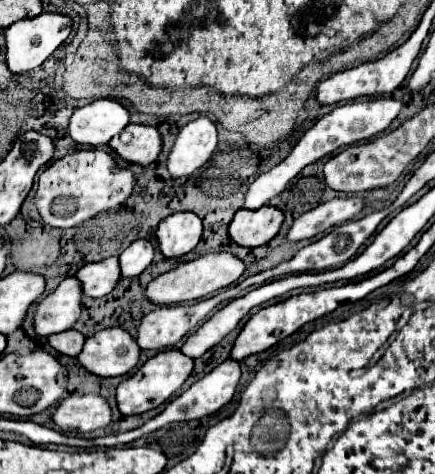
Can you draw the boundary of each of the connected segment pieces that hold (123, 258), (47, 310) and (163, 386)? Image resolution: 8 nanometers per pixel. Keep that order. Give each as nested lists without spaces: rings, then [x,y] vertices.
[[[136,239],[120,255],[122,277],[136,277],[136,275],[140,275],[152,263],[152,257],[154,257],[154,247],[152,247],[150,239]]]
[[[66,277],[52,295],[38,301],[34,315],[36,333],[48,337],[72,329],[82,313],[80,309],[82,295],[84,295],[82,283],[76,277]]]
[[[170,349],[170,351],[162,351],[156,357],[148,359],[132,377],[128,377],[126,381],[122,381],[116,389],[116,401],[118,401],[118,409],[122,415],[140,415],[148,409],[156,409],[158,405],[162,405],[164,401],[168,401],[170,395],[174,395],[184,381],[190,377],[194,369],[194,359],[184,355],[178,349]]]

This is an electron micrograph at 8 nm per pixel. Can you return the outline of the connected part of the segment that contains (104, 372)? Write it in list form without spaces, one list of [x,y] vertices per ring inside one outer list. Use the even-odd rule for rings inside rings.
[[[112,327],[88,337],[78,361],[94,375],[116,377],[130,373],[138,365],[140,353],[142,349],[128,331]]]

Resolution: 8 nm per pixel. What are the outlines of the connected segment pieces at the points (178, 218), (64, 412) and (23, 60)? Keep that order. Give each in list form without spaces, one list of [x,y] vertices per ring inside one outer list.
[[[174,213],[160,221],[156,237],[164,257],[182,257],[192,251],[202,237],[202,221],[196,213]]]
[[[70,395],[62,399],[52,417],[62,431],[90,433],[110,425],[112,409],[102,395]]]
[[[42,11],[42,15],[36,15],[32,19],[20,19],[12,23],[12,27],[6,29],[6,65],[12,73],[24,73],[38,65],[42,65],[70,35],[72,31],[72,19],[70,15],[62,13],[50,13]]]

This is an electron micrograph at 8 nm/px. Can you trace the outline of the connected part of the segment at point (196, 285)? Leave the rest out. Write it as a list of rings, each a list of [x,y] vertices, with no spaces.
[[[208,253],[208,255],[202,255],[194,261],[188,261],[188,263],[180,263],[176,269],[156,277],[148,289],[146,289],[146,297],[158,305],[176,305],[176,303],[182,303],[182,301],[192,301],[192,299],[202,299],[202,297],[208,297],[210,293],[222,289],[222,287],[228,287],[232,285],[242,273],[246,271],[246,265],[242,259],[238,259],[236,255],[232,253]]]

